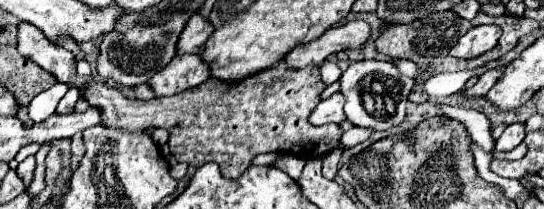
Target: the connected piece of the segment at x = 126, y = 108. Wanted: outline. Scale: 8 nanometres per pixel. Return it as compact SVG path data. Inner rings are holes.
M19 25L17 49L21 55L49 71L59 83L77 87L79 91L85 89L83 99L101 111L99 125L121 131L145 131L151 125L165 127L169 131L171 153L179 163L195 165L195 159L197 163L215 161L225 179L237 179L259 153L283 151L305 159L327 155L331 149L339 147L339 137L343 133L335 123L323 126L309 123L309 115L321 101L321 91L325 89L317 65L293 69L281 63L279 67L261 71L241 83L227 85L217 79L207 79L189 91L165 99L137 101L123 97L121 91L95 81L95 77L79 77L75 71L75 55L61 45L51 43L35 25Z

